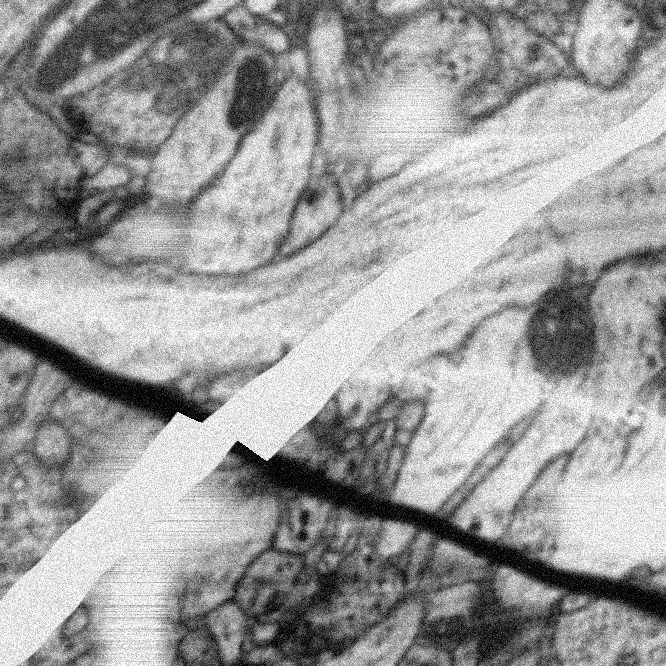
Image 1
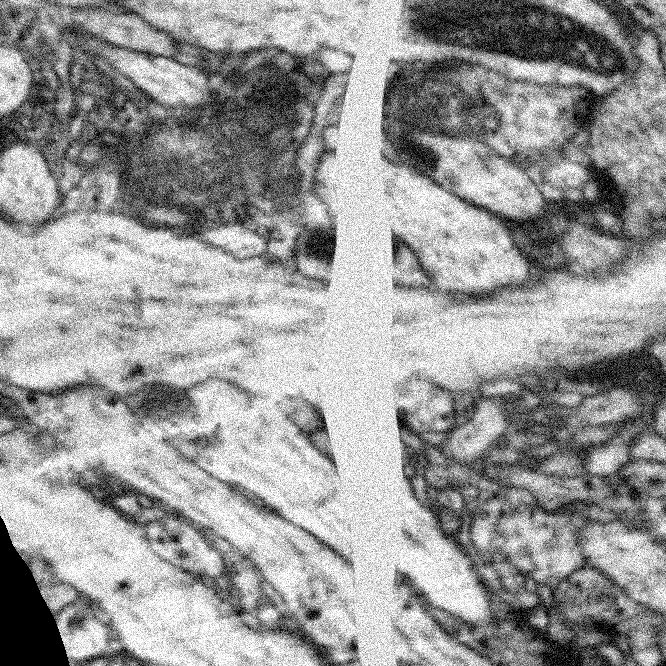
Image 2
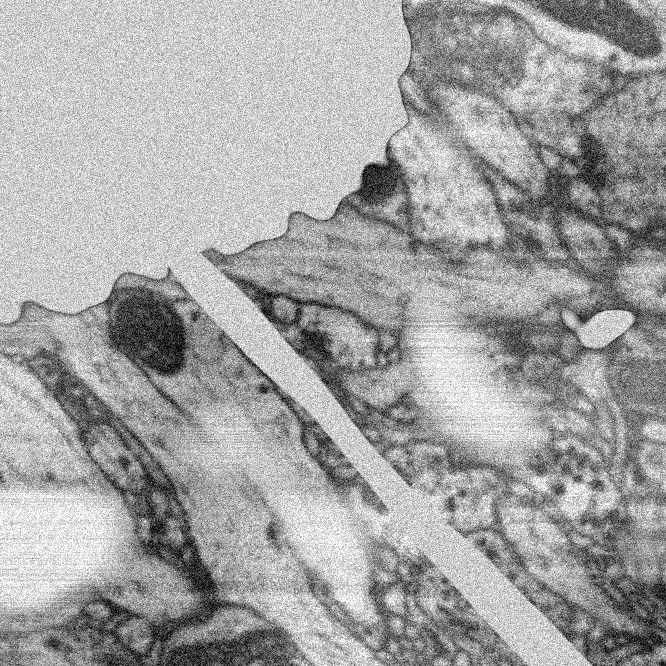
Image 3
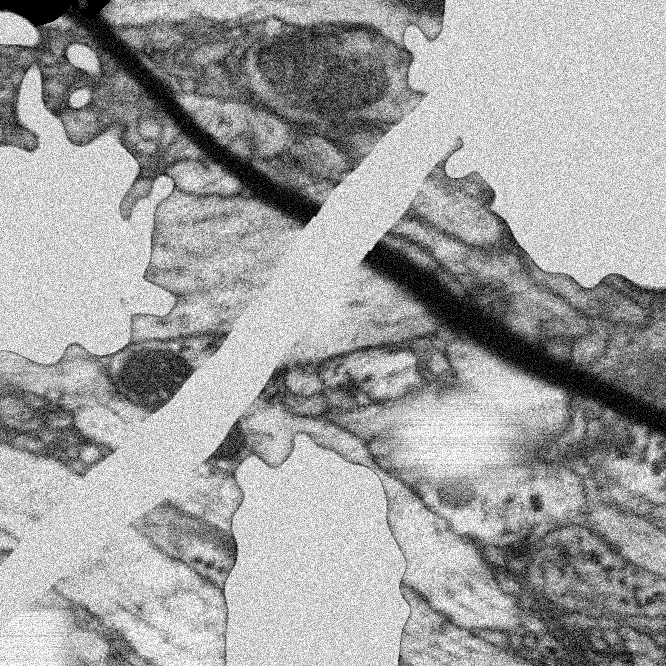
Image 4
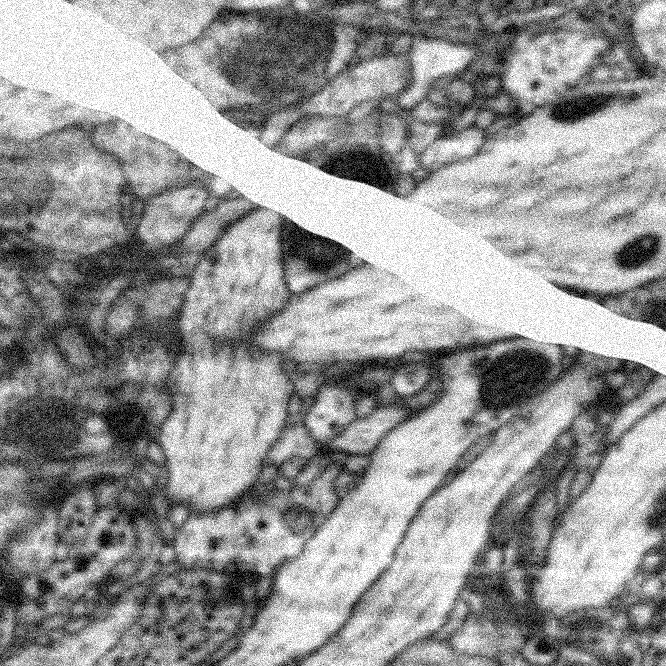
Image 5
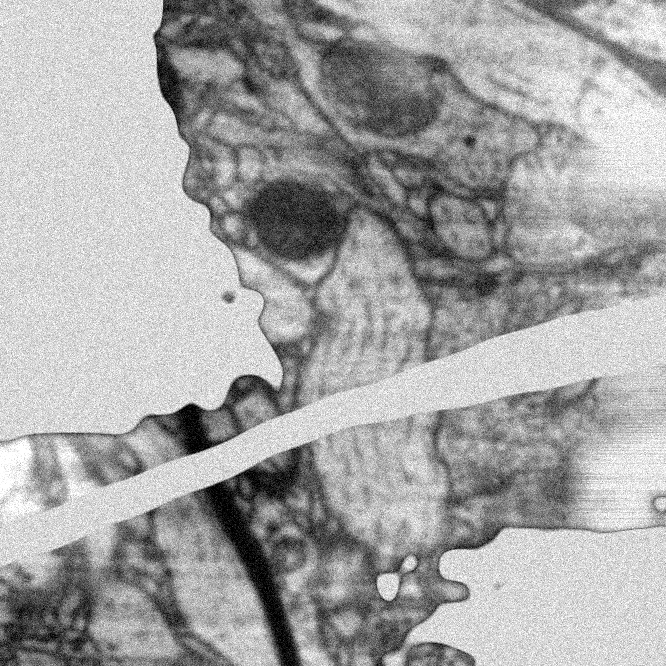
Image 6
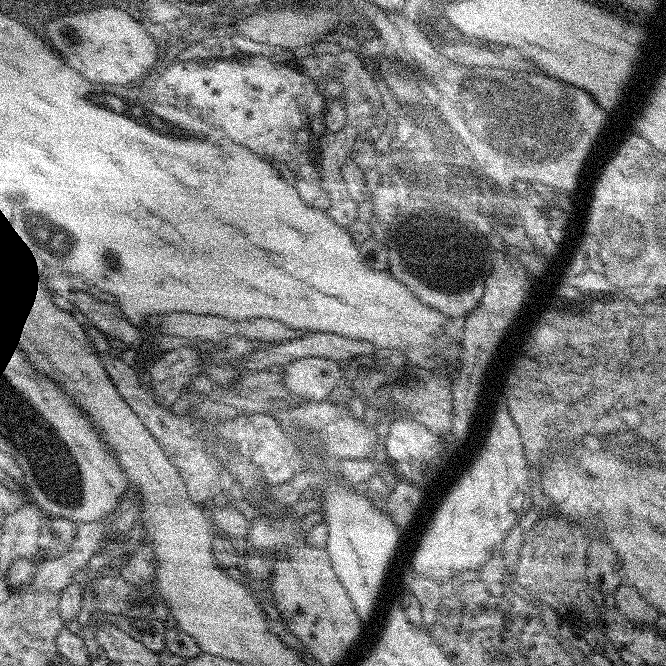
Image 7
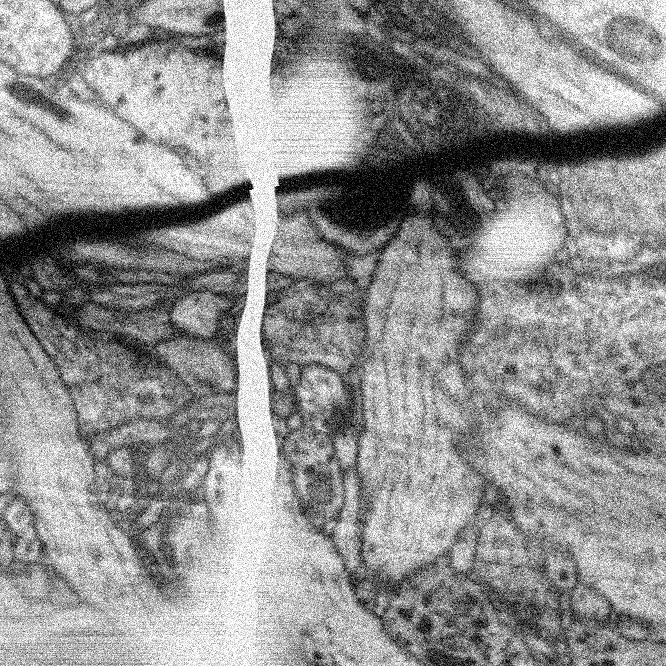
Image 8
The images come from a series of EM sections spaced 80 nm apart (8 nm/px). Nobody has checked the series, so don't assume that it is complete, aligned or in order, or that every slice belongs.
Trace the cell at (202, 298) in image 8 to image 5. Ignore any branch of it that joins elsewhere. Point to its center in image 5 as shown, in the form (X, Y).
(411, 377)

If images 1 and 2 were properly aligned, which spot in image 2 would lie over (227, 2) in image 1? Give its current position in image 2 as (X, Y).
(400, 52)

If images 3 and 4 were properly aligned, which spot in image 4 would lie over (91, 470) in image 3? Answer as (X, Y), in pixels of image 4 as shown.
(182, 572)

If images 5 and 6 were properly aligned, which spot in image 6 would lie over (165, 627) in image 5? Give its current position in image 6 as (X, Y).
(425, 665)

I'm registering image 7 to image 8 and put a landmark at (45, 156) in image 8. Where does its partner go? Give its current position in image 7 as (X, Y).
(121, 156)

